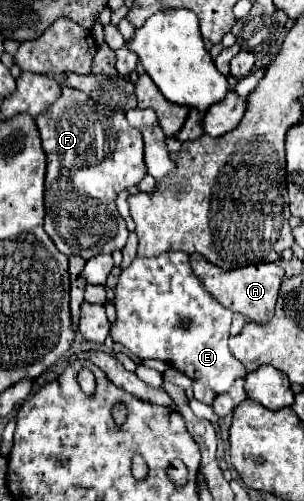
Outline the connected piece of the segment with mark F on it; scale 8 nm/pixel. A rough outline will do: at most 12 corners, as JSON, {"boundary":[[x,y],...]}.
{"boundary":[[62,86],[36,116],[44,230],[66,256],[122,250],[116,196],[144,176],[122,110]]}

